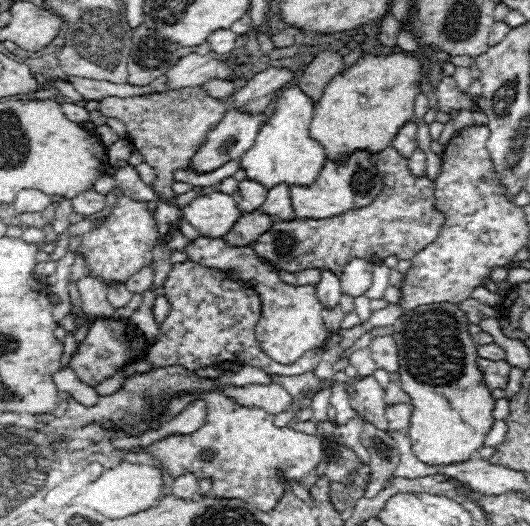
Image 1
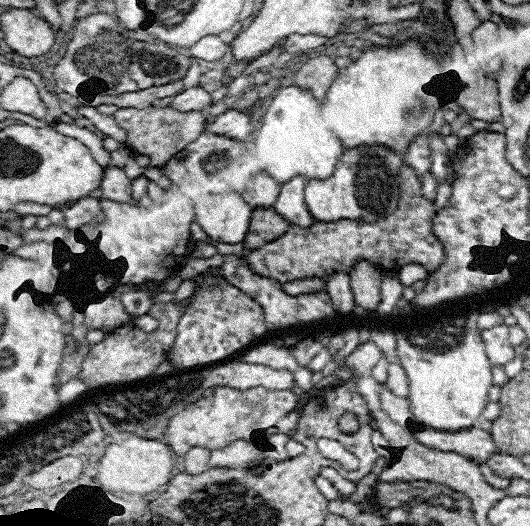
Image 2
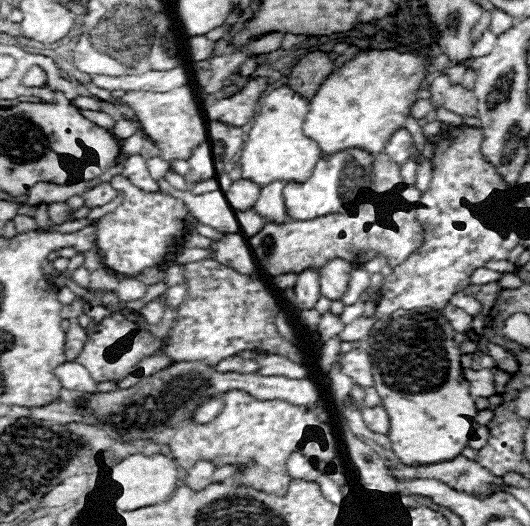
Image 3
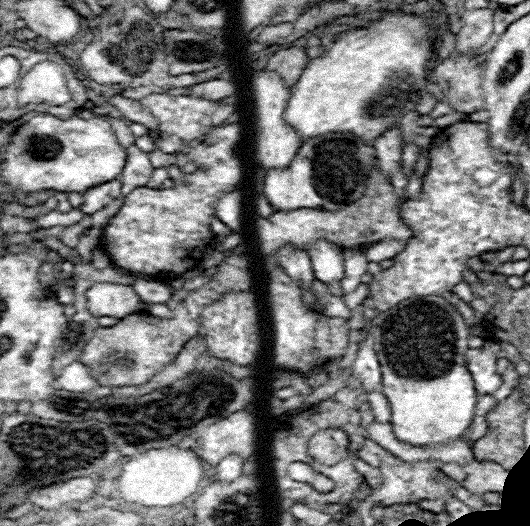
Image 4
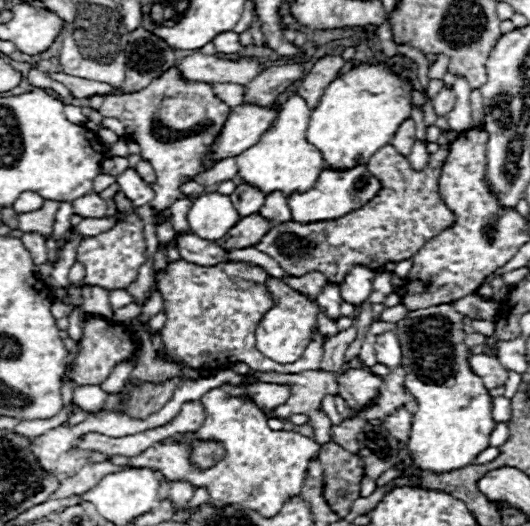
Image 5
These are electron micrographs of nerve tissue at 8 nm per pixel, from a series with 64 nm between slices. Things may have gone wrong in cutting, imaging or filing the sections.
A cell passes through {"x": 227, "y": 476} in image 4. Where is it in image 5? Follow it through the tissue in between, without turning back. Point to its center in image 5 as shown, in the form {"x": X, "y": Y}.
{"x": 181, "y": 493}

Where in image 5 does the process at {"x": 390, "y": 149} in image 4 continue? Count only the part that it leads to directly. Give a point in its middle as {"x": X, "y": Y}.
{"x": 406, "y": 137}

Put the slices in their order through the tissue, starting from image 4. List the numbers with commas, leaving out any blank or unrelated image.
4, 2, 3, 1, 5

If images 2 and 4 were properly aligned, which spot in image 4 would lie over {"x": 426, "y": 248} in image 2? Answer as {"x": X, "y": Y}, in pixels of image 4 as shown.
{"x": 395, "y": 230}

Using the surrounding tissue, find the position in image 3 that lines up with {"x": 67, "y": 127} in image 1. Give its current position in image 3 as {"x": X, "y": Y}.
{"x": 81, "y": 121}

